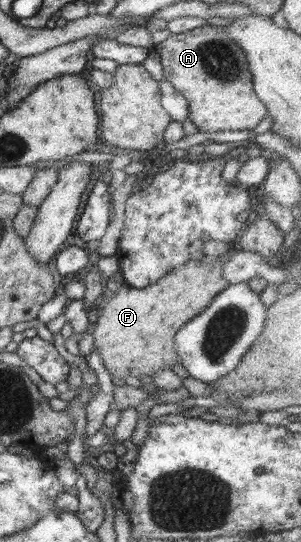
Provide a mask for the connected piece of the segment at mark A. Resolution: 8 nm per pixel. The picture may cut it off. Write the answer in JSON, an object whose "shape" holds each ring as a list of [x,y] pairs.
{"shape":[[[203,26],[186,32],[171,34],[164,41],[153,45],[152,49],[161,58],[163,79],[172,85],[188,100],[188,117],[203,131],[244,131],[254,129],[268,114],[268,108],[253,90],[249,64],[242,47],[228,37],[226,29],[220,26]]]}

